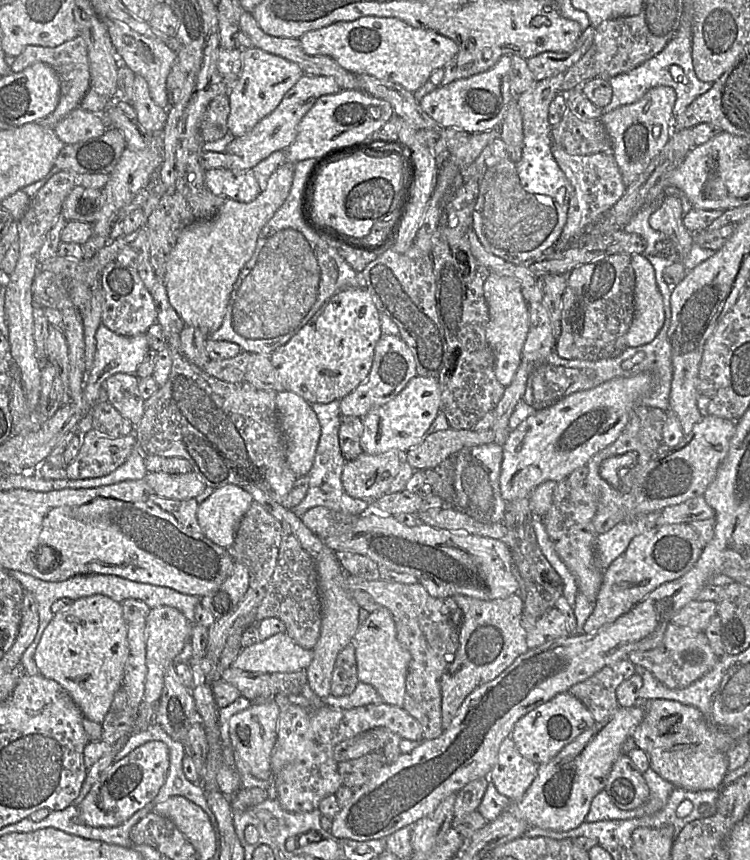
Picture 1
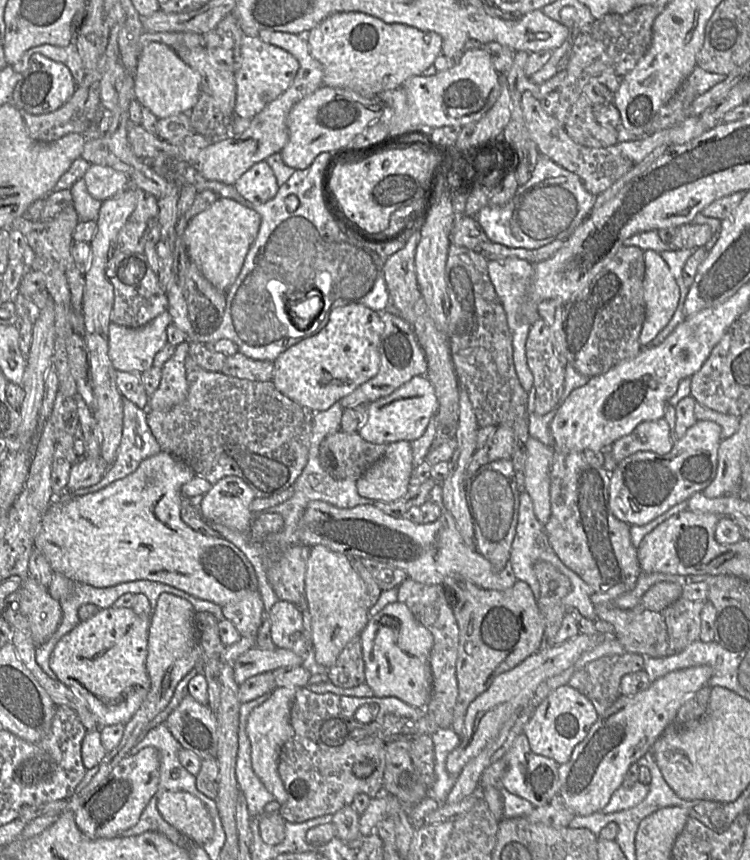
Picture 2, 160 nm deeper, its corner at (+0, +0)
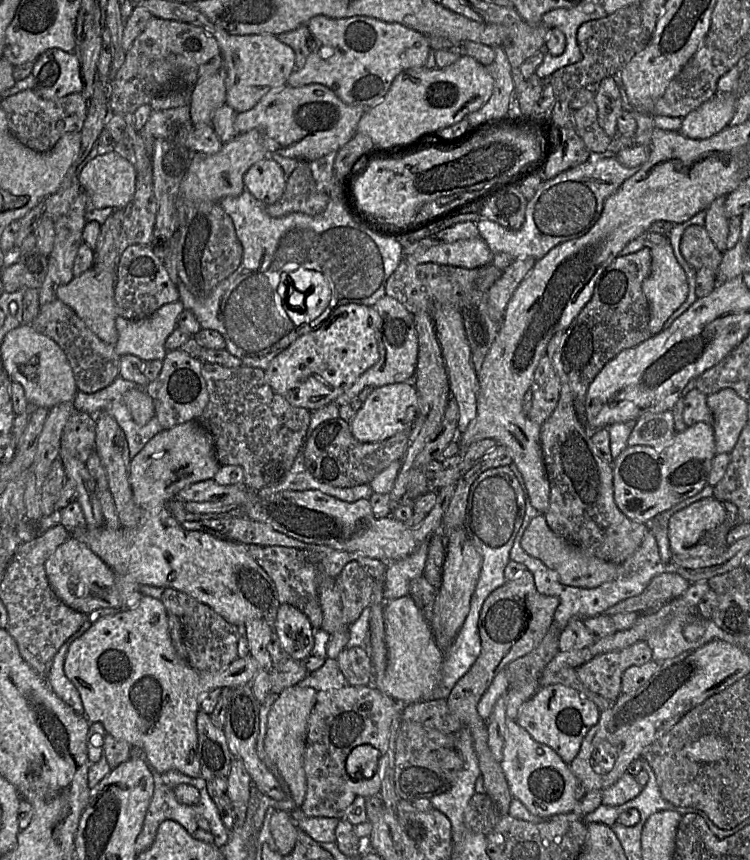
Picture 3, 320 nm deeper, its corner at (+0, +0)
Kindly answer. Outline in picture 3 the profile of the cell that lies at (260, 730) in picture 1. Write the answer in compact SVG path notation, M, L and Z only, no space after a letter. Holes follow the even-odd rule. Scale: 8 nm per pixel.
M290 686L277 695L267 722L264 748L270 760L283 777L291 797L297 807L305 799L307 782L304 770L304 752L307 738L307 723L315 705L318 691L311 687Z

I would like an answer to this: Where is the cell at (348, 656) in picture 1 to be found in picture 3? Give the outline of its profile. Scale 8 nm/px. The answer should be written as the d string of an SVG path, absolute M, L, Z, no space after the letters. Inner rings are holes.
M346 647L339 653L336 660L350 685L366 686L372 684L372 659L365 648Z

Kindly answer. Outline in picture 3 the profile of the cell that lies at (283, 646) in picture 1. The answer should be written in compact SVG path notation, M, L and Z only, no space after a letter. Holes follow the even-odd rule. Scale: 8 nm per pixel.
M143 595L133 608L100 618L71 643L65 655L64 673L78 690L83 715L89 722L100 722L106 734L140 748L145 760L157 772L177 770L190 777L201 777L197 756L196 716L202 696L215 688L230 688L252 683L258 665L251 656L237 657L226 668L216 672L194 669L178 655L169 634L168 613L161 600Z

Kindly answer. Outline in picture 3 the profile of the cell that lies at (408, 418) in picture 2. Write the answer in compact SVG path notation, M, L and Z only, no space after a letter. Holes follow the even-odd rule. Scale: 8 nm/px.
M394 383L374 388L350 423L353 437L361 443L375 443L410 430L418 415L418 395L411 383Z

